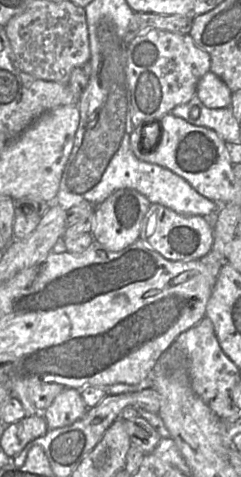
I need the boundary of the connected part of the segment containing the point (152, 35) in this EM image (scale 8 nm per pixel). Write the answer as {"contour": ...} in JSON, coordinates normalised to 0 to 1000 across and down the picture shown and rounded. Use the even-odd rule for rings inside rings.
{"contour":[[[622,61],[602,69],[560,78],[535,92],[523,94],[523,130],[519,130],[519,166],[539,212],[539,249],[552,264],[573,264],[581,260],[598,268],[622,258],[639,256],[647,258],[643,264],[660,266],[651,260],[660,249],[668,249],[689,239],[705,239],[722,224],[763,220],[780,216],[801,203],[813,201],[817,176],[842,157],[871,151],[871,136],[876,136],[871,115],[855,107],[817,99],[797,78],[788,78],[788,73],[730,71],[660,61]]]}

